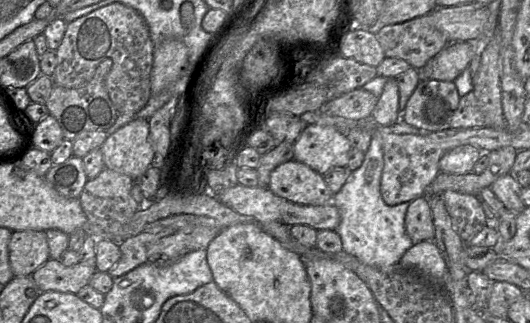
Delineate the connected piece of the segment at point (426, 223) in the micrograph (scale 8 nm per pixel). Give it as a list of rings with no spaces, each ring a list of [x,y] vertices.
[[[427,196],[410,202],[405,218],[405,229],[413,243],[434,241],[435,228]]]

